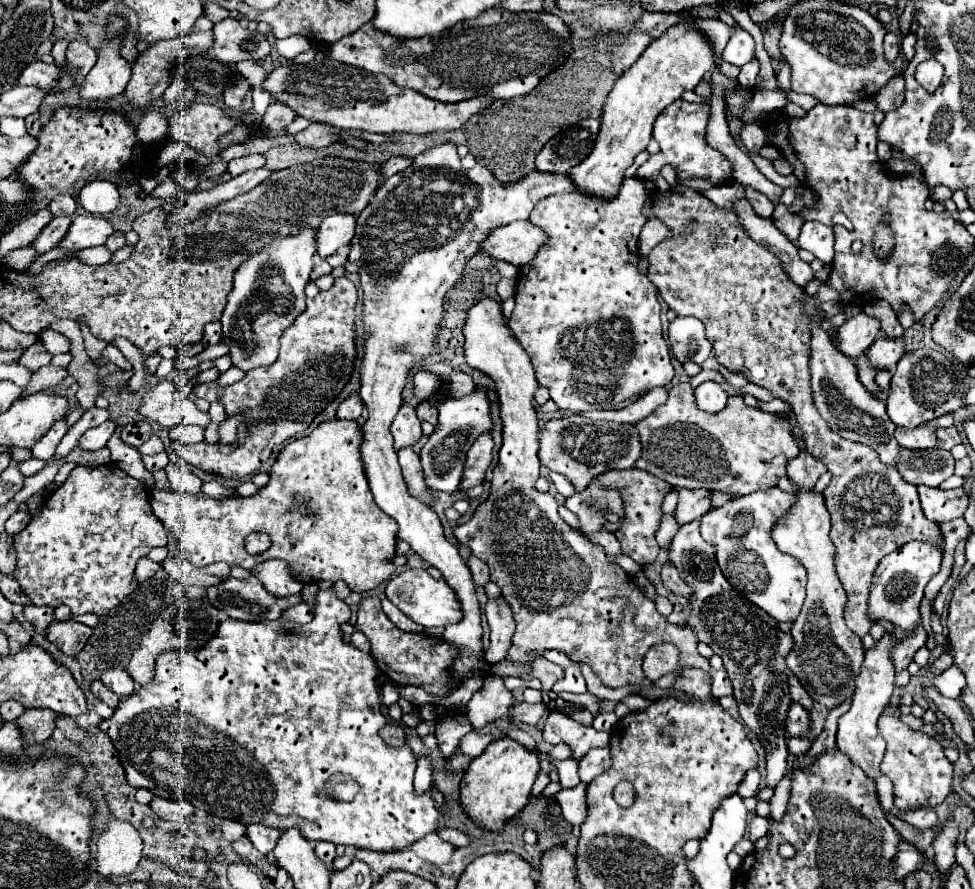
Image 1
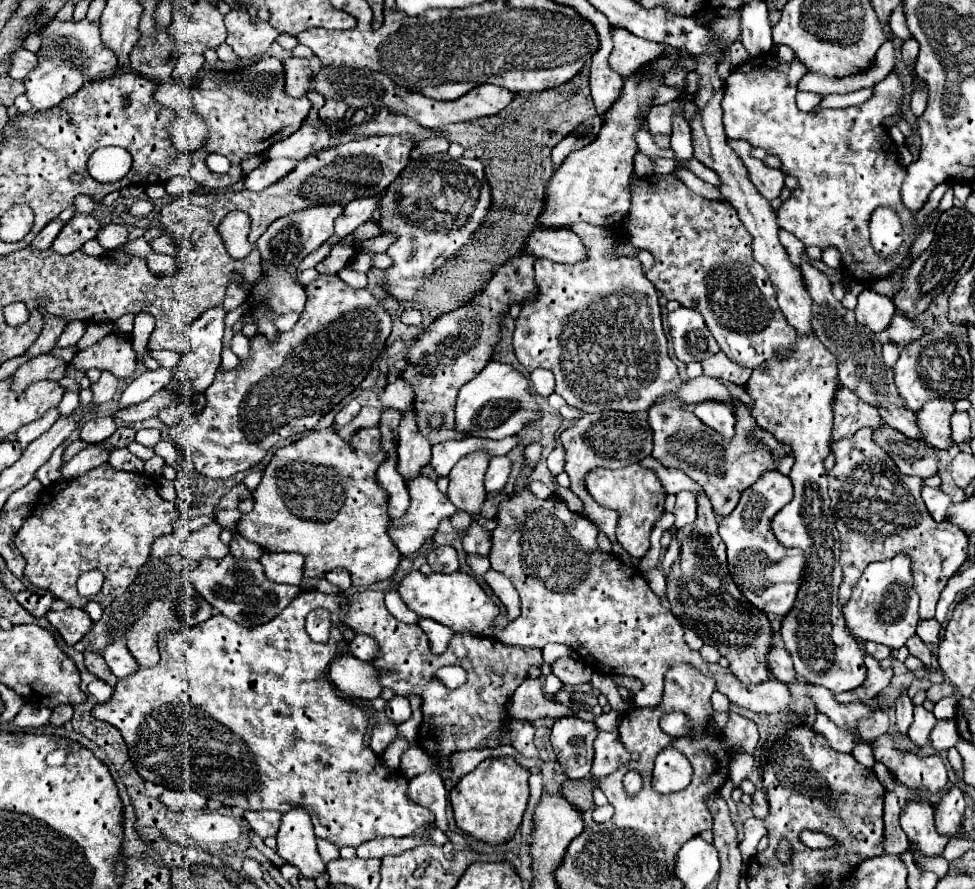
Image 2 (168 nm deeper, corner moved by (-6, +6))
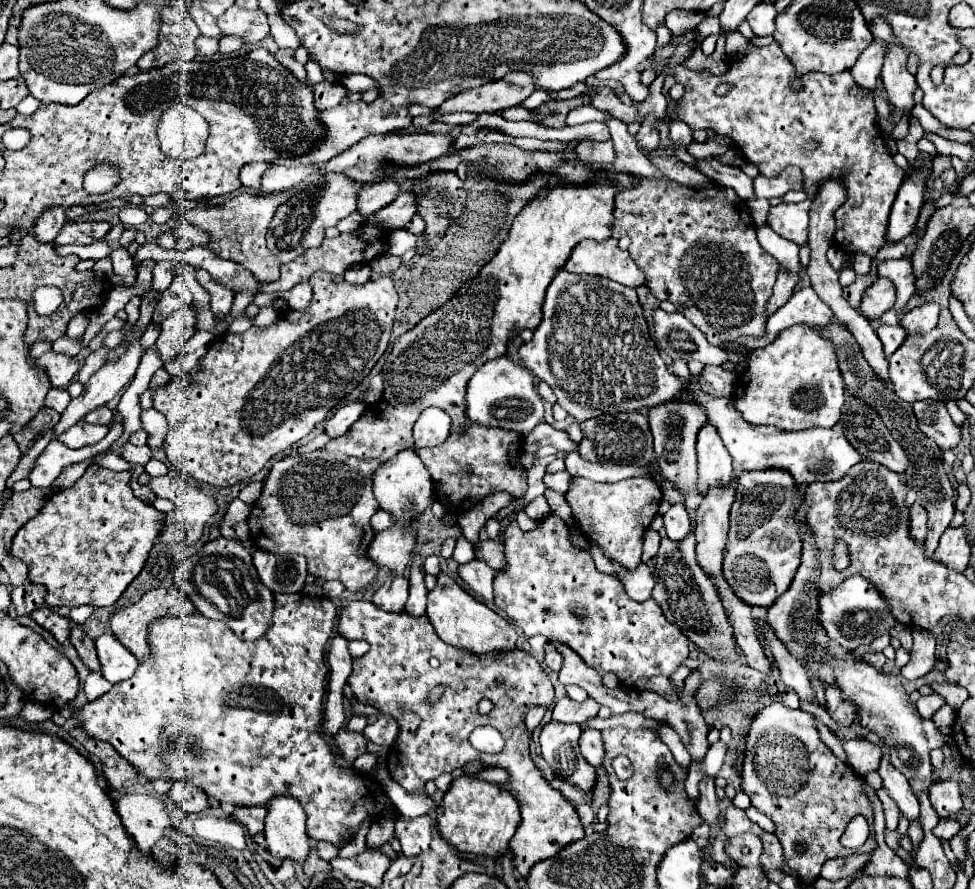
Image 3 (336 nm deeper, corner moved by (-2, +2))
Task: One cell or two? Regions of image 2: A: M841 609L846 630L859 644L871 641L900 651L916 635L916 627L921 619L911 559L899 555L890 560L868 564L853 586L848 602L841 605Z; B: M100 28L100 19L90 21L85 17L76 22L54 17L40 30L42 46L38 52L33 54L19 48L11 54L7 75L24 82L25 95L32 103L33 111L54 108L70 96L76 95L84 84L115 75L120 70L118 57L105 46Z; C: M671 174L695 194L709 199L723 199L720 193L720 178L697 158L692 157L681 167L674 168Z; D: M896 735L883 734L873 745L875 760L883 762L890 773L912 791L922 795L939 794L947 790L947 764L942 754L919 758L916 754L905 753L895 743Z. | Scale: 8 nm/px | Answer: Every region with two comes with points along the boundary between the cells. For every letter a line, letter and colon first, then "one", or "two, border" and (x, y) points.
A: one
B: two, border (35, 54), (37, 63), (25, 75), (23, 80)
C: two, border (683, 166), (711, 185), (719, 187)
D: one

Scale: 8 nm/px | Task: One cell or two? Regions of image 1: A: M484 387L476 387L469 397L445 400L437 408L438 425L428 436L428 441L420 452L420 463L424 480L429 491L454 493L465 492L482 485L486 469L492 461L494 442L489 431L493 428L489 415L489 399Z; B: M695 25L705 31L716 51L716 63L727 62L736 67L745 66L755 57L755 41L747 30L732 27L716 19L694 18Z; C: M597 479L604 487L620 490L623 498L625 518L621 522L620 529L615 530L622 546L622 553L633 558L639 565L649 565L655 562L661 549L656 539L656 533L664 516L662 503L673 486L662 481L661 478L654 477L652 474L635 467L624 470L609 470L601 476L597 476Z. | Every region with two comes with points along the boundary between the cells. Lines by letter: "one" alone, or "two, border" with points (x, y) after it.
A: two, border (488, 431), (482, 432), (471, 443), (463, 457), (464, 468), (459, 490)
B: two, border (735, 27), (720, 53), (721, 61)
C: one

